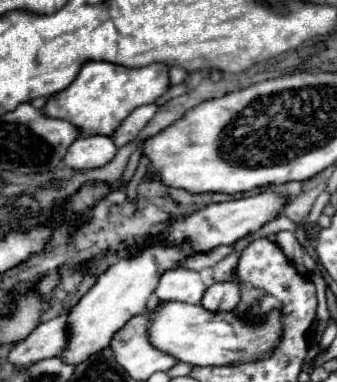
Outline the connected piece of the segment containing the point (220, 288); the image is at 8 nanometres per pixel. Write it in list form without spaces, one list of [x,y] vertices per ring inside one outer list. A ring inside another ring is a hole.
[[[215,282],[207,288],[201,306],[207,310],[233,310],[239,302],[239,284],[237,282]]]

